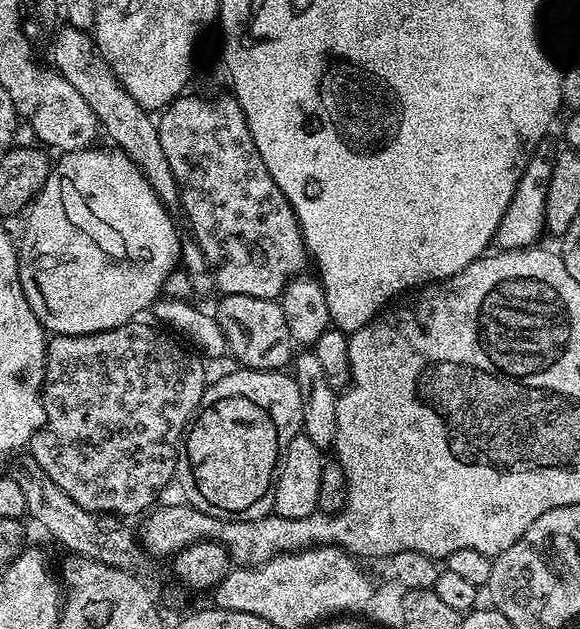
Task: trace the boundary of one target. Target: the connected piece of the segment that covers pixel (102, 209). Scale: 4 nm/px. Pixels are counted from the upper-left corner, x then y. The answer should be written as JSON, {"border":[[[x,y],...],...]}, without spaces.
{"border":[[[90,147],[87,149],[79,149],[75,153],[64,154],[60,159],[61,162],[54,164],[49,170],[49,178],[45,181],[45,188],[37,194],[31,208],[28,210],[29,222],[25,225],[25,238],[19,241],[19,279],[21,280],[21,286],[23,287],[23,295],[27,295],[27,303],[31,303],[31,311],[35,311],[35,315],[41,321],[41,325],[53,335],[60,335],[62,337],[78,337],[79,335],[91,335],[92,333],[106,333],[109,329],[114,329],[120,325],[126,325],[127,322],[142,316],[141,312],[145,308],[147,310],[162,296],[165,288],[165,280],[168,279],[169,274],[178,268],[181,260],[181,242],[183,240],[182,234],[177,234],[177,225],[173,222],[173,217],[170,210],[164,205],[159,199],[159,195],[155,195],[155,191],[151,187],[151,183],[145,177],[145,172],[141,170],[137,164],[126,153],[120,151],[114,151],[112,148],[109,149],[97,149],[98,147]]]}

